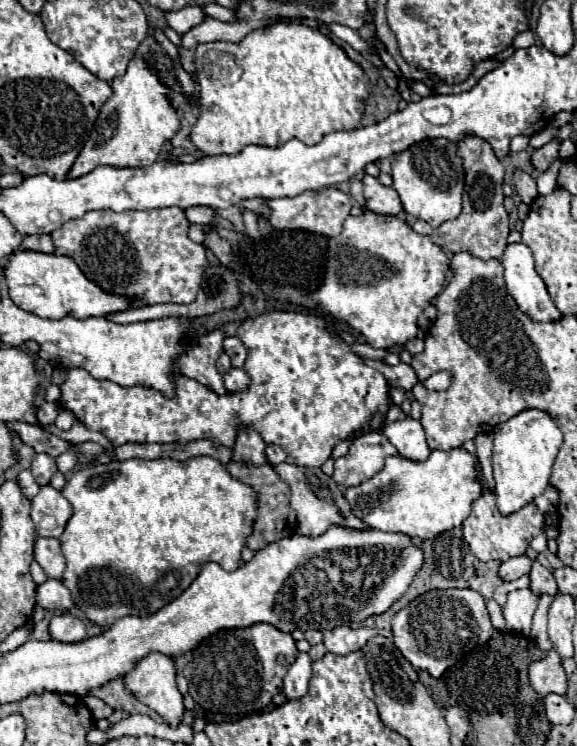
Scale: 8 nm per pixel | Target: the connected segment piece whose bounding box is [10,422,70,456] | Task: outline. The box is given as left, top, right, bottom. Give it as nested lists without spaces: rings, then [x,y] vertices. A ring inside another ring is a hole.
[[[14,422],[10,424],[10,428],[14,432],[18,432],[18,436],[30,444],[36,452],[44,452],[44,454],[50,454],[50,456],[60,456],[64,452],[68,452],[70,444],[64,442],[62,438],[54,436],[54,434],[48,434],[44,432],[40,426],[30,426],[26,422]]]

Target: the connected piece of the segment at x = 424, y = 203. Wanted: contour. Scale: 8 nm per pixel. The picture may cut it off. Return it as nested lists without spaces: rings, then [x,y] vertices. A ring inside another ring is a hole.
[[[446,138],[422,140],[420,144],[410,146],[392,160],[392,178],[394,190],[398,192],[402,206],[414,218],[426,220],[432,228],[454,220],[462,210],[462,190],[464,190],[464,172],[462,160],[458,160],[456,144]],[[440,154],[440,164],[438,164]]]

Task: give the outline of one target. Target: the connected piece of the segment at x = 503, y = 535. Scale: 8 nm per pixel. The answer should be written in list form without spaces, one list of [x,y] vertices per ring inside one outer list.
[[[484,490],[478,500],[472,504],[472,514],[464,520],[464,540],[470,544],[470,550],[478,560],[488,562],[488,560],[508,560],[512,556],[522,556],[526,548],[530,546],[530,540],[540,532],[542,526],[542,514],[534,506],[534,502],[526,504],[522,510],[502,516],[496,508],[496,496],[490,490]]]

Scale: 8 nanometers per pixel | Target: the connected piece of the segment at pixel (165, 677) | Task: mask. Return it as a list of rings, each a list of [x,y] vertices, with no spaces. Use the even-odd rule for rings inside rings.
[[[150,652],[148,656],[144,656],[132,672],[128,672],[124,676],[124,688],[128,694],[132,694],[138,702],[146,704],[148,708],[156,710],[170,726],[178,726],[180,718],[184,714],[184,704],[182,704],[182,694],[176,688],[176,680],[174,680],[176,672],[174,672],[174,660],[166,654],[160,652]]]

